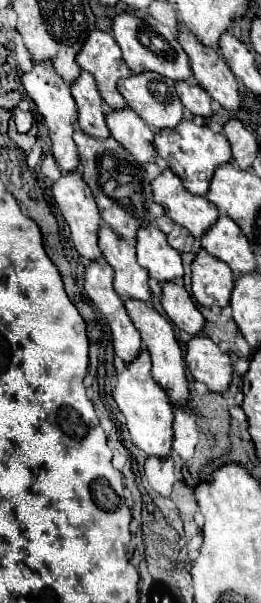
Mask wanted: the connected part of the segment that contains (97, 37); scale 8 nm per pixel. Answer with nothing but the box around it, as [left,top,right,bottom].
[77,30,131,108]

